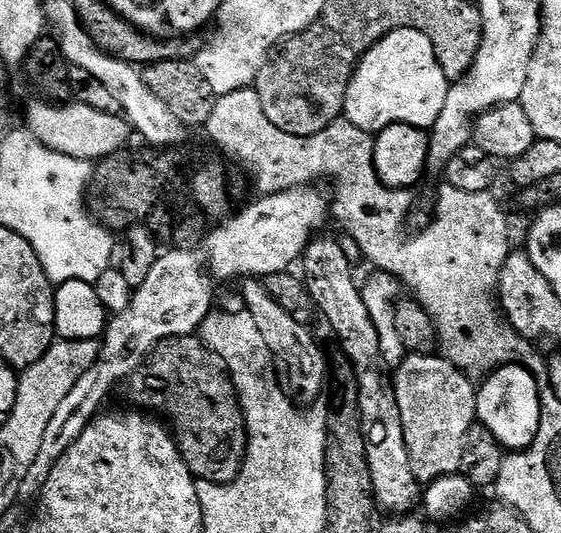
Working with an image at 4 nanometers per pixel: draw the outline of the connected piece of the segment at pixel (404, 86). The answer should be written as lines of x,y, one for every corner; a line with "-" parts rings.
412,28
393,30
385,34
372,49
367,50
354,67
354,74
346,89
344,117
358,128
371,132
383,130
397,122
429,131
436,124
440,112
444,112
451,85
451,79
444,76
440,60
436,60
432,40
428,40
424,32

